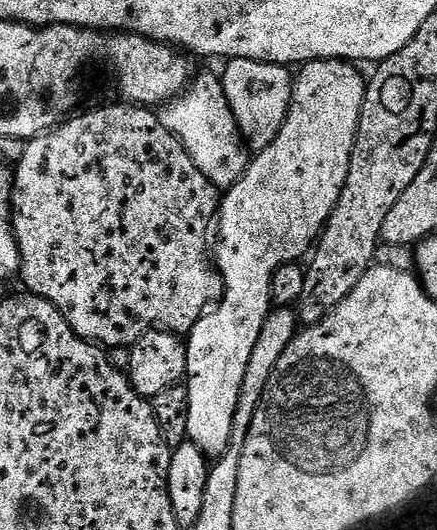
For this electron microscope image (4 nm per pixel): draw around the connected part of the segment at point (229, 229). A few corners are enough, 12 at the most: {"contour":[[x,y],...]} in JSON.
{"contour":[[310,61],[221,198],[218,313],[186,341],[189,440],[230,448],[274,276],[346,190],[368,84]]}

